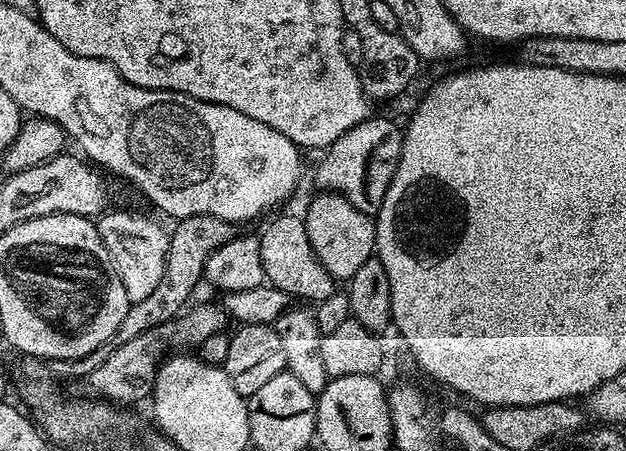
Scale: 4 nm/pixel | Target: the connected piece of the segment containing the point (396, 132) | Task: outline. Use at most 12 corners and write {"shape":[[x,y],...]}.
{"shape":[[369,115],[321,155],[317,189],[375,217],[401,125]]}

